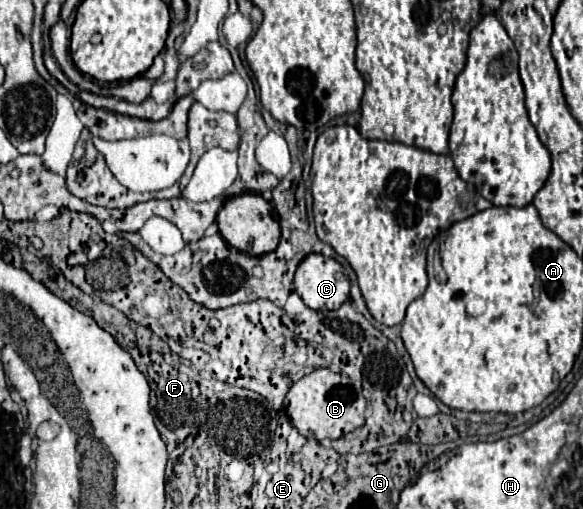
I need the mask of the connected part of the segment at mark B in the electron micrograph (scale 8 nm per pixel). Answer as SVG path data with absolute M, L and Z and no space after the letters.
M316 368L308 376L300 378L292 384L286 394L286 414L292 426L304 436L312 440L338 440L344 434L364 426L364 408L366 398L362 390L356 390L352 384L344 384L344 378L328 368Z

